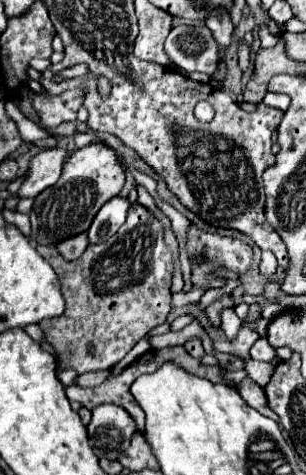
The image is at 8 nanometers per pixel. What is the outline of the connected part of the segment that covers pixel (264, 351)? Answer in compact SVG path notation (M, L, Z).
M258 339L252 347L250 347L250 357L256 361L274 361L276 359L276 349L268 343L268 339Z

